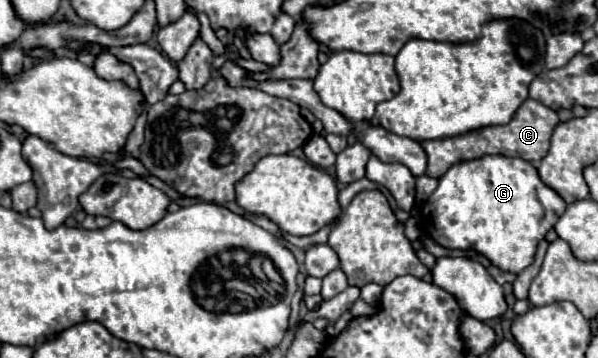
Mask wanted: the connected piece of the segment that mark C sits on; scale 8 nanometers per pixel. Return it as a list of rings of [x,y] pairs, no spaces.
[[[527,99],[515,113],[515,117],[511,119],[511,123],[507,125],[497,125],[497,127],[483,127],[477,131],[471,131],[467,135],[459,135],[459,137],[449,137],[449,139],[435,139],[435,141],[423,141],[423,149],[427,151],[429,157],[429,167],[427,167],[427,175],[439,179],[451,165],[459,163],[459,161],[469,161],[469,159],[479,159],[485,155],[505,155],[505,157],[521,157],[525,161],[533,161],[539,163],[547,151],[549,151],[549,143],[551,143],[551,133],[553,129],[559,125],[559,115],[549,109],[547,105],[541,105],[539,101]]]

